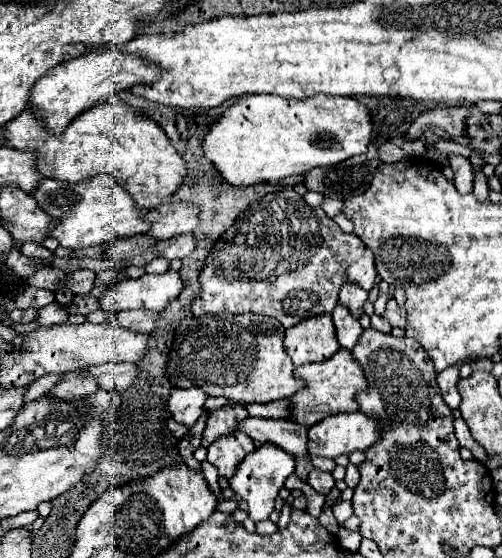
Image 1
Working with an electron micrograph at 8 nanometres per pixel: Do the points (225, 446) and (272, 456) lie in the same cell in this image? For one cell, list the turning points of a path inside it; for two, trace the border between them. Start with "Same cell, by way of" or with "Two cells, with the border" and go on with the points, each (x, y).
Two cells, with the border (230, 480), (232, 480), (233, 474), (236, 472), (238, 465), (240, 465), (240, 463), (242, 463), (242, 461), (252, 451), (254, 451), (255, 448)

